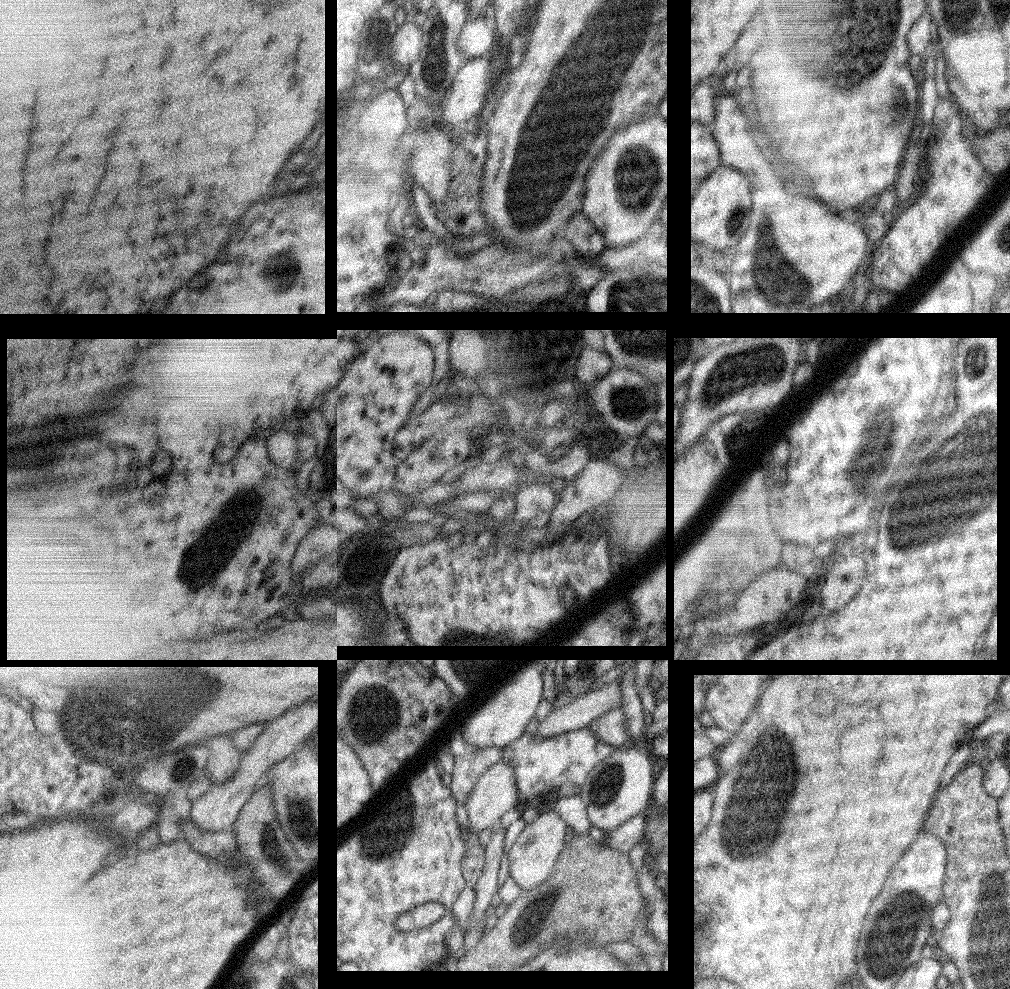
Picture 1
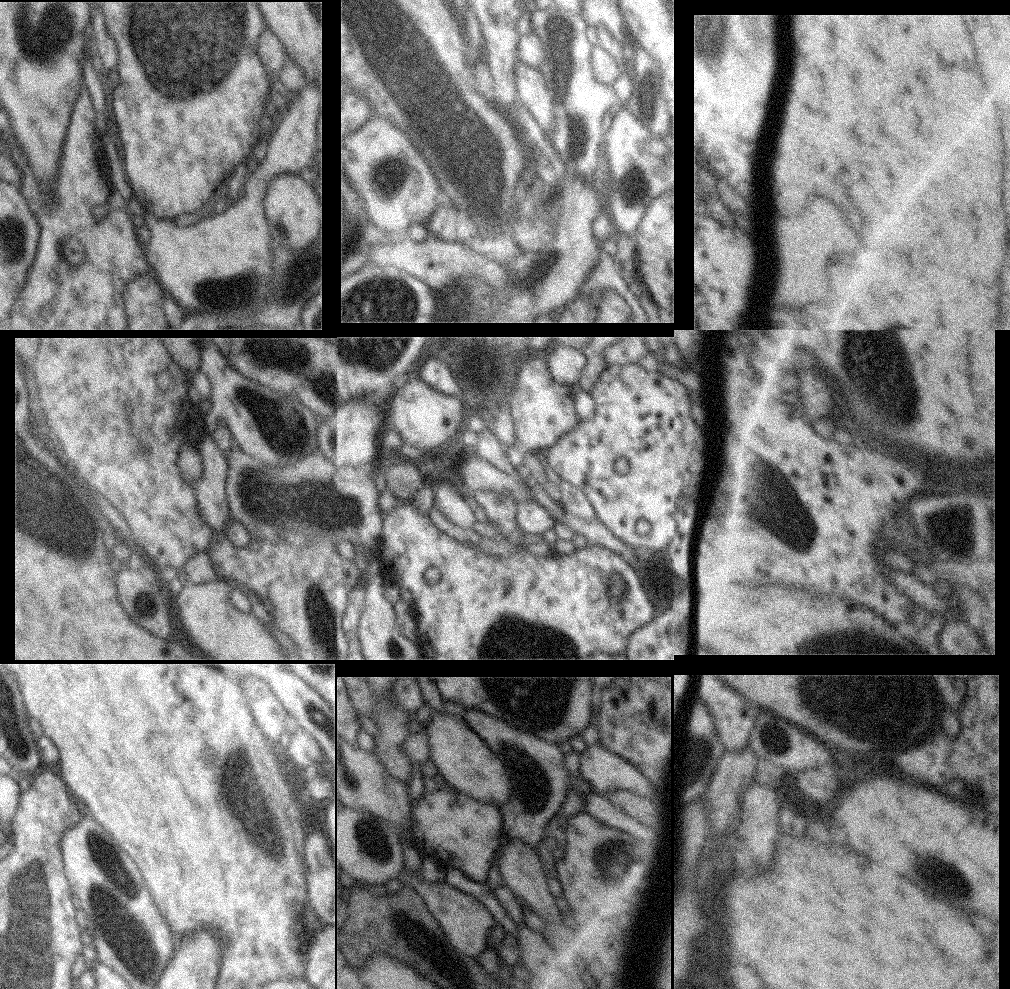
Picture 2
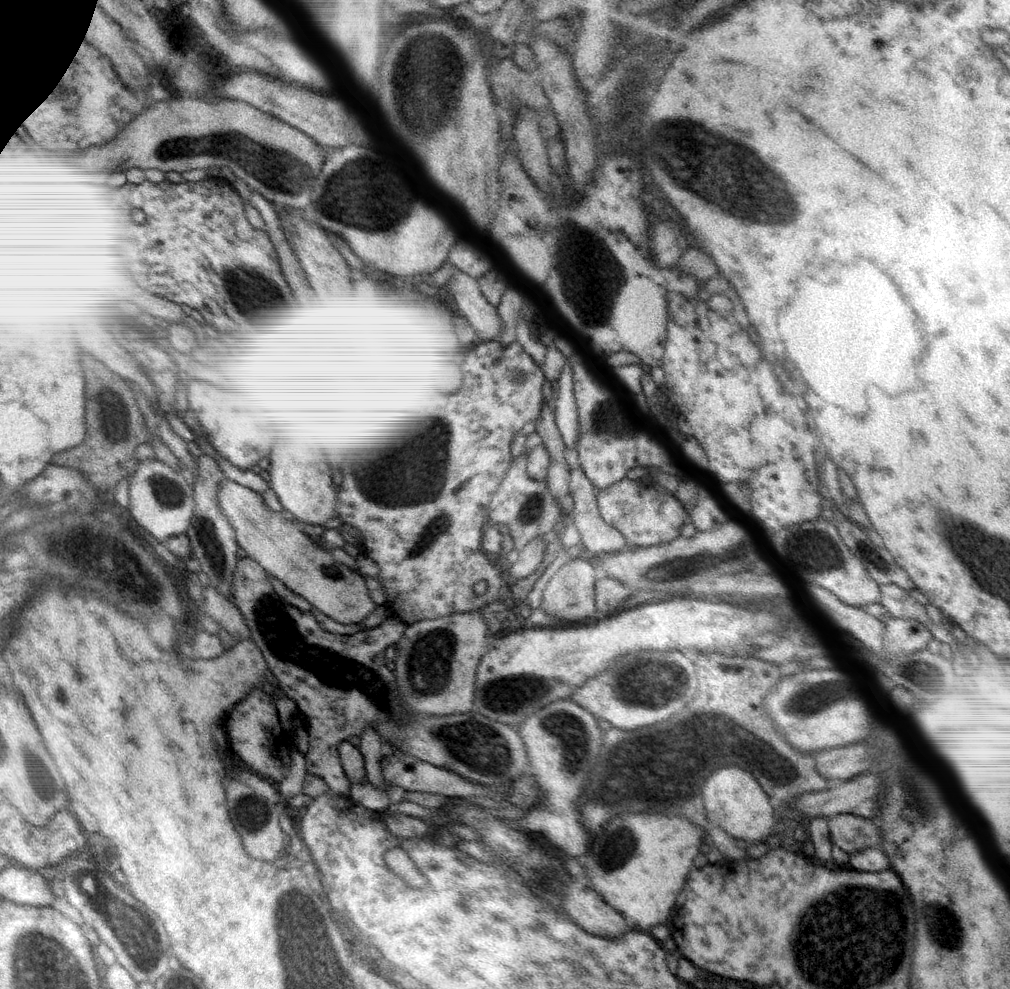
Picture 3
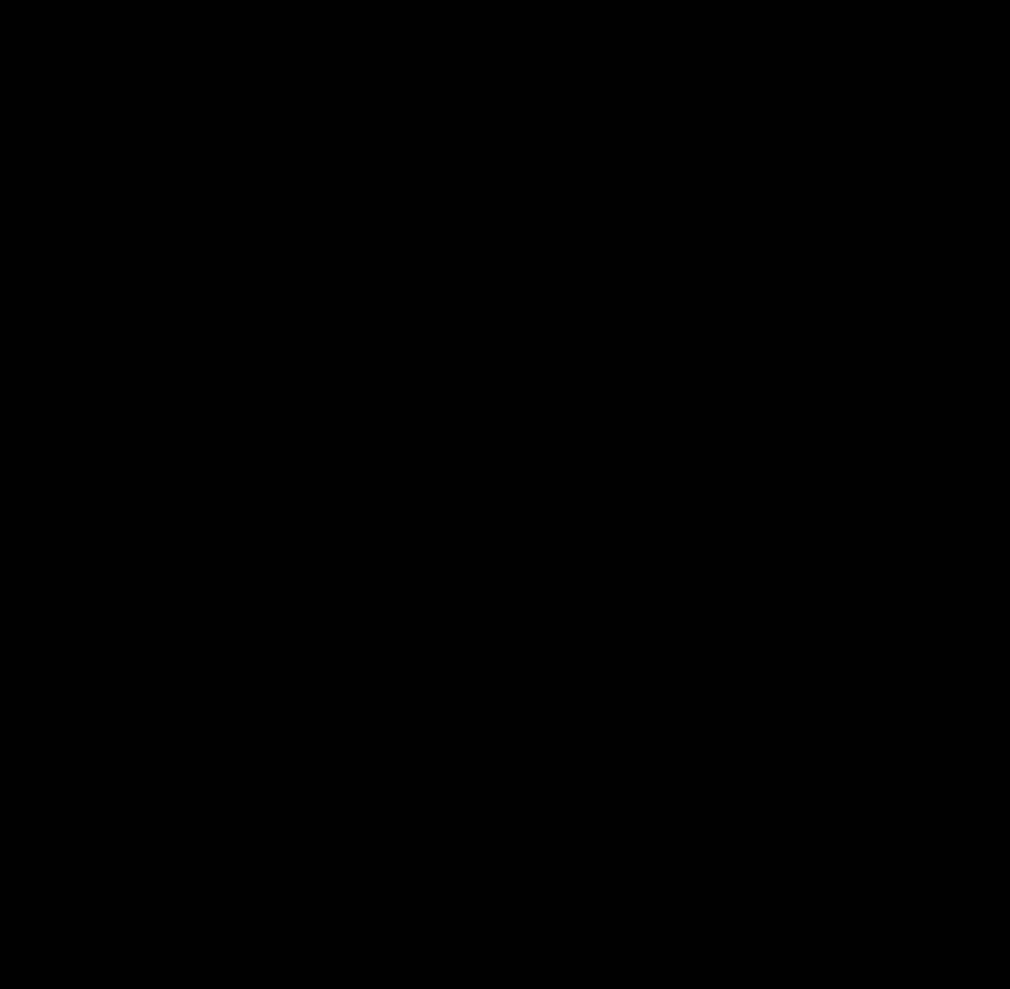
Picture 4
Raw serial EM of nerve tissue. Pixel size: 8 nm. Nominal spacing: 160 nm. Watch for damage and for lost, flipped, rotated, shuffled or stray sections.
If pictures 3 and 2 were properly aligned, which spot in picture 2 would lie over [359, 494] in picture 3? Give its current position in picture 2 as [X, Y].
[463, 687]

